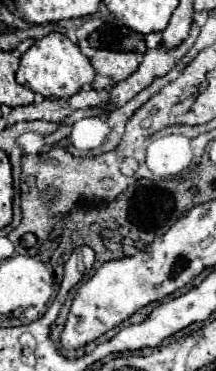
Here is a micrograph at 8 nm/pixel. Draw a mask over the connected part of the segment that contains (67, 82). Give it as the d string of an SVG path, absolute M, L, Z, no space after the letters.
M49 33L37 39L31 49L21 57L21 67L17 71L17 83L25 85L33 93L41 93L43 97L59 97L67 99L81 91L83 85L91 83L95 77L95 69L89 59L79 51L79 47L63 33Z

